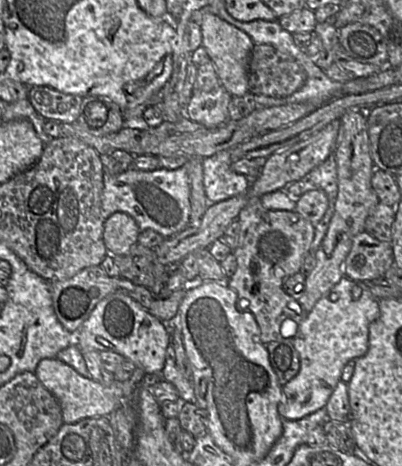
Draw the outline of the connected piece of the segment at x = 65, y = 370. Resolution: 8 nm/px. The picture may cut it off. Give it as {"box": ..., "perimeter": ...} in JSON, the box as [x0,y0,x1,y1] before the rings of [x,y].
{"box":[34,358,125,424],"perimeter":[[[56,358],[41,360],[34,374],[42,385],[57,398],[61,406],[64,424],[74,424],[88,418],[109,417],[115,409],[125,403],[122,382],[116,381],[111,386],[104,386],[83,377],[74,368]]]}

